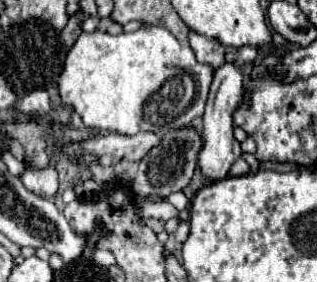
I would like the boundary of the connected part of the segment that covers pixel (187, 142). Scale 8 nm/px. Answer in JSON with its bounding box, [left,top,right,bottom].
[133,126,203,198]

